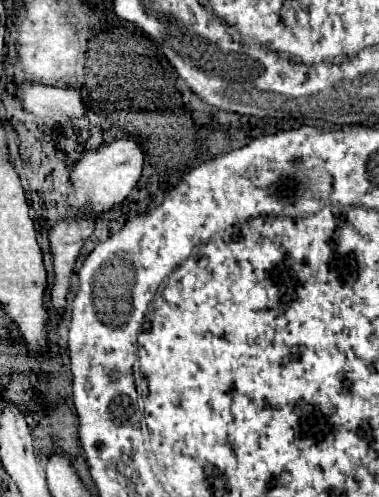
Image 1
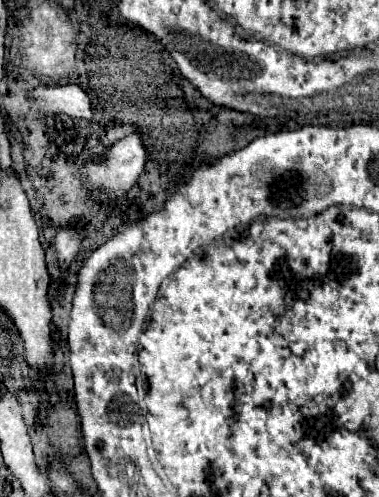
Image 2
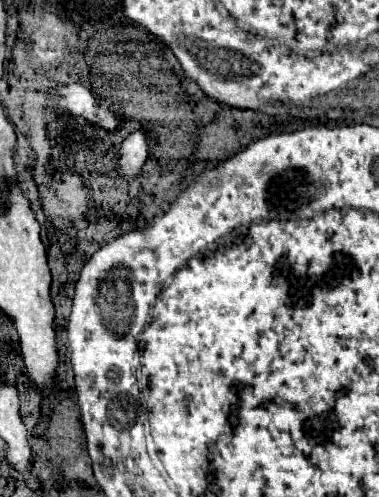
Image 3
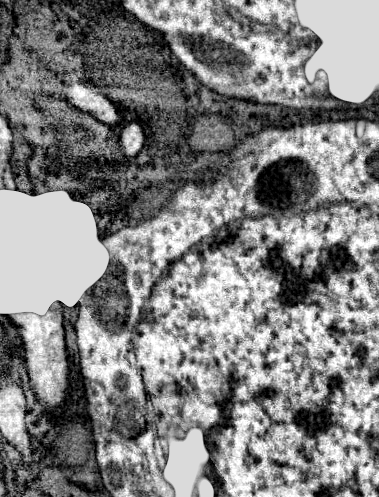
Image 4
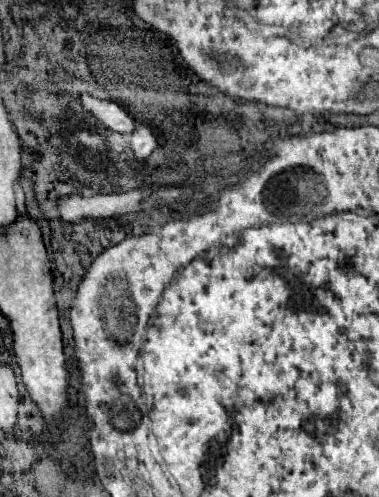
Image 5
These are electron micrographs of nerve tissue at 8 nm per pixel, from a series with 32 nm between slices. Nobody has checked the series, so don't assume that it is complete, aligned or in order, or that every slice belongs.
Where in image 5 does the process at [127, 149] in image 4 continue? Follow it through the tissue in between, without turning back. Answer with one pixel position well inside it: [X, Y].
[144, 143]

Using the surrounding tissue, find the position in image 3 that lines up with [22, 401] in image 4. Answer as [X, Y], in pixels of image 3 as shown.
[15, 394]

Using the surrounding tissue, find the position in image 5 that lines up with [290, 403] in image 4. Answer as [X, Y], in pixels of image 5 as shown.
[297, 410]

